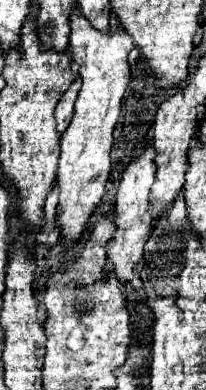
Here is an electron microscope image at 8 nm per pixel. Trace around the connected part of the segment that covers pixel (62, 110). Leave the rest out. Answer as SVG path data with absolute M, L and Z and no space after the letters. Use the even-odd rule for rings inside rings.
M77 78L73 82L73 86L69 86L69 90L61 96L57 108L55 108L55 120L57 120L57 132L63 134L73 118L73 104L77 100L77 94L79 94L79 88L81 88L81 80Z

